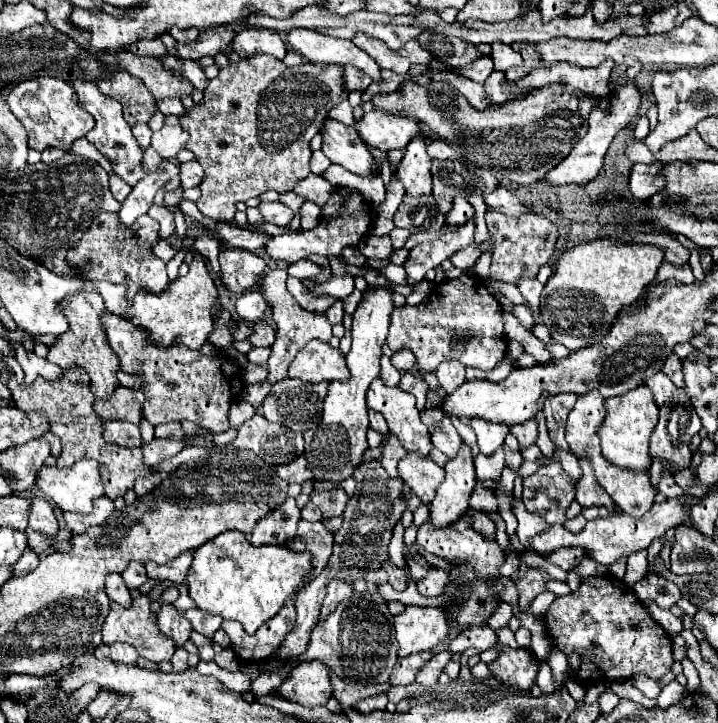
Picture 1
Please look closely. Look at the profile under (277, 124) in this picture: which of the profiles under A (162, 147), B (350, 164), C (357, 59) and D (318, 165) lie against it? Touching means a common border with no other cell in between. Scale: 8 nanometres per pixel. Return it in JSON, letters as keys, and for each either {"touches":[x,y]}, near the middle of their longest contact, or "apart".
{"A":{"touches":[184,129]},"B":{"touches":[321,122]},"C":{"touches":[324,63]},"D":{"touches":[309,162]}}

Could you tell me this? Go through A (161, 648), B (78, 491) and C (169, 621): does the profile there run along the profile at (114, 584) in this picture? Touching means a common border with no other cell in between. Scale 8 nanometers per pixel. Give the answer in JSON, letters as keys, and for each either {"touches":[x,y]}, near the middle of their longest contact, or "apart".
{"A":{"touches":[122,605]},"B":"apart","C":"apart"}

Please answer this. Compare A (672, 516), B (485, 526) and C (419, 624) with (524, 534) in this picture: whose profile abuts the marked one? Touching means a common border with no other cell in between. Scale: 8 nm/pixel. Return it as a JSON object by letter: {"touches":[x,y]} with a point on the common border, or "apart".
{"A":{"touches":[535,536]},"B":"apart","C":"apart"}

